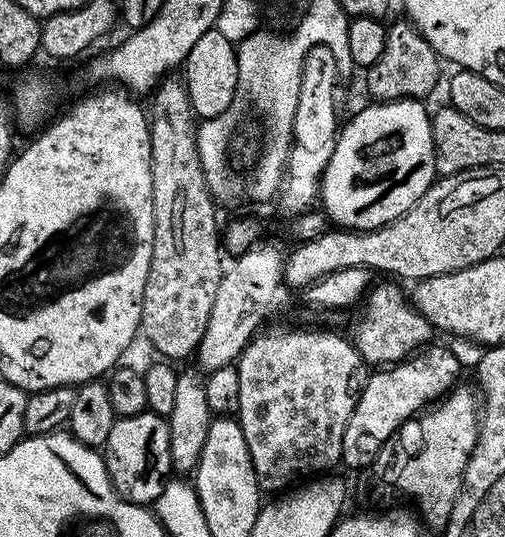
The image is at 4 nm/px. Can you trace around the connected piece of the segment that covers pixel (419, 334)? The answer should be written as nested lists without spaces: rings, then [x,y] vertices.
[[[376,282],[369,287],[362,301],[364,313],[360,316],[360,325],[356,328],[356,336],[354,335],[356,349],[369,366],[402,364],[434,340],[431,322],[421,315],[415,304],[406,299],[406,292],[400,289],[403,287],[396,282],[388,283],[392,284]]]

